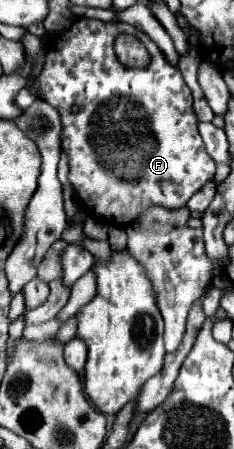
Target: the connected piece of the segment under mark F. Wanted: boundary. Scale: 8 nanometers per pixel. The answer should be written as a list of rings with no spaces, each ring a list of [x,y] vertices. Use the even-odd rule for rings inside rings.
[[[76,18],[72,22],[72,26],[60,34],[56,34],[48,46],[48,52],[46,52],[46,60],[44,60],[44,66],[42,66],[42,72],[38,74],[38,86],[40,86],[40,98],[46,100],[50,106],[54,106],[60,114],[60,122],[62,122],[62,132],[60,132],[60,138],[62,138],[62,148],[66,150],[68,158],[70,158],[70,182],[74,184],[74,192],[76,192],[76,198],[94,214],[94,216],[100,216],[108,222],[114,222],[118,226],[128,226],[128,222],[132,222],[132,218],[136,218],[136,214],[140,214],[140,210],[146,210],[148,206],[168,206],[168,208],[180,208],[180,206],[186,206],[186,202],[192,198],[194,192],[198,192],[208,180],[214,178],[214,172],[216,172],[216,164],[212,162],[210,154],[204,150],[204,142],[200,142],[200,134],[196,130],[196,114],[194,114],[194,108],[192,108],[192,92],[190,88],[186,86],[182,74],[178,68],[174,68],[164,52],[150,40],[150,36],[146,32],[142,32],[140,28],[136,26],[128,26],[124,22],[102,22],[102,20],[90,20],[90,18]],[[118,34],[134,34],[138,40],[142,40],[142,44],[150,50],[152,54],[152,62],[150,66],[146,68],[128,68],[128,66],[122,66],[118,60],[116,60],[116,54],[114,54],[114,38]],[[74,104],[80,104],[82,110],[80,112],[72,112],[70,108]]]

